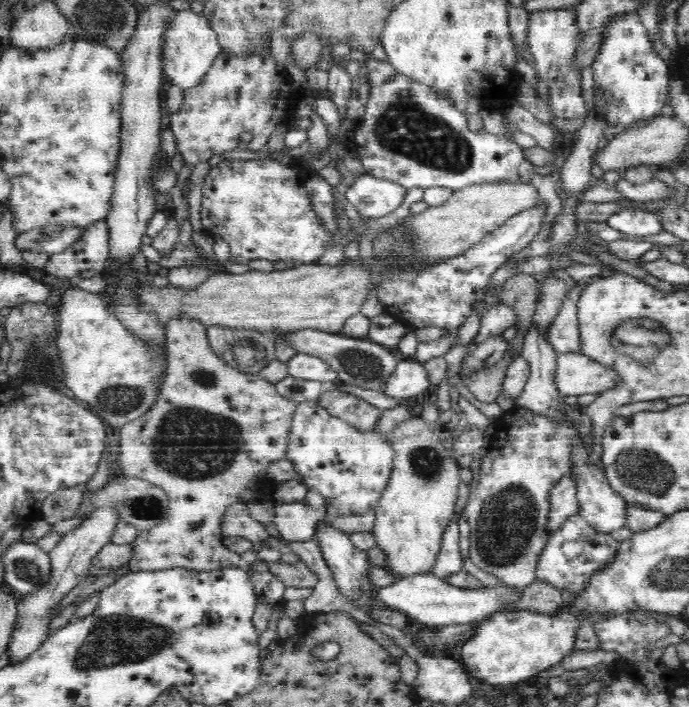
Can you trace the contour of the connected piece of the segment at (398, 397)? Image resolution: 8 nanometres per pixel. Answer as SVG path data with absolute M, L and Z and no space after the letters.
M402 357L380 391L398 404L410 406L422 394L433 391L433 386L422 363Z

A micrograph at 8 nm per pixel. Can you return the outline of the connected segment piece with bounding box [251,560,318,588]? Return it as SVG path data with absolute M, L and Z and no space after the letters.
M257 560L251 564L252 569L256 572L267 570L281 580L288 588L314 588L318 582L317 576L308 569L308 566L303 561L298 561L297 564L288 565L278 562L262 563Z

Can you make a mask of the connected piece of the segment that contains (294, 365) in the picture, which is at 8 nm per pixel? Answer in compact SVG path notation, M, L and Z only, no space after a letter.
M297 353L288 361L289 375L300 380L314 380L320 382L338 383L338 374L324 362L323 359Z

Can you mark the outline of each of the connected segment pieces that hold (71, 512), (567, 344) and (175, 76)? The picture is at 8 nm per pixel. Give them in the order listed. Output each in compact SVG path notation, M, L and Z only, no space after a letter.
M70 487L49 494L41 508L43 511L42 519L53 525L55 522L60 522L60 520L76 517L76 512L78 512L78 508L82 504L82 498L84 498L84 492L86 490Z
M571 284L573 287L571 296L567 298L567 302L556 318L554 318L550 327L546 328L546 341L552 346L557 354L580 353L580 331L577 322L577 302L580 292L586 285L578 286Z
M190 8L175 13L174 24L166 30L166 47L162 52L164 75L170 80L169 85L174 84L183 91L194 89L207 77L218 54L220 45L217 34L213 32L202 12L196 13Z

